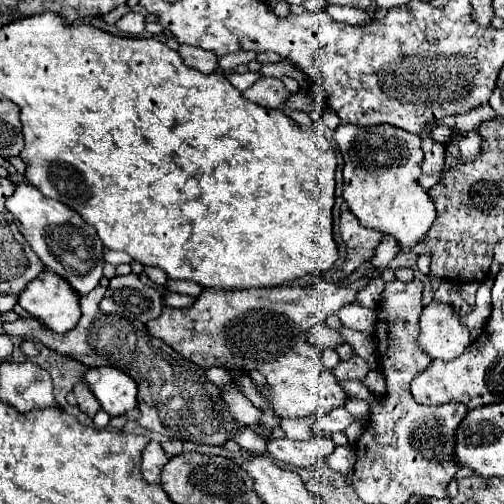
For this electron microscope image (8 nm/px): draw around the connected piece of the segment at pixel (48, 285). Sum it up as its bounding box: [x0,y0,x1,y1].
[18,271,80,333]

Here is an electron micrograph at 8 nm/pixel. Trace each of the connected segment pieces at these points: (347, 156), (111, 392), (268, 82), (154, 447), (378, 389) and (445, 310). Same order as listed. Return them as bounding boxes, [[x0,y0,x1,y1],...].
[[334,123,436,249],[84,367,138,417],[242,77,290,109],[142,441,168,483],[364,369,384,395],[420,301,470,361]]

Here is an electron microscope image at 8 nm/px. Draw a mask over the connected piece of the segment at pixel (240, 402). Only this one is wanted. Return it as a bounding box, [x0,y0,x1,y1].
[220,389,262,425]

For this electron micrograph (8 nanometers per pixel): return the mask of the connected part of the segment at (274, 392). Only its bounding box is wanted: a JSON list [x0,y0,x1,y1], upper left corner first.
[146,279,368,417]

